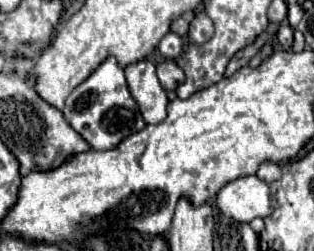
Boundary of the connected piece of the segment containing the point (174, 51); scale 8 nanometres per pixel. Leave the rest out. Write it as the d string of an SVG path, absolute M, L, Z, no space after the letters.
M167 33L161 43L159 43L159 51L163 57L167 59L177 59L183 51L183 43L181 43L181 37L175 35L175 33Z

